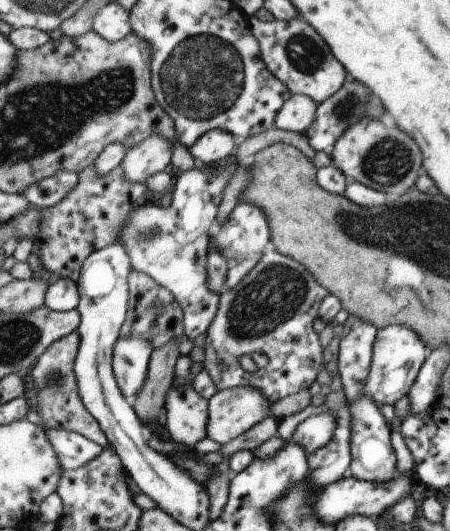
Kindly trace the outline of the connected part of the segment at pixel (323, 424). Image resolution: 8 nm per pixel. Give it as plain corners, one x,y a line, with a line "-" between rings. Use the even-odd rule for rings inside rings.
331,412
331,418
321,416
321,414
310,416
295,428
291,441
299,444
303,448
303,452
308,456
311,452
315,452
317,448
327,444
333,430
335,430
333,412

